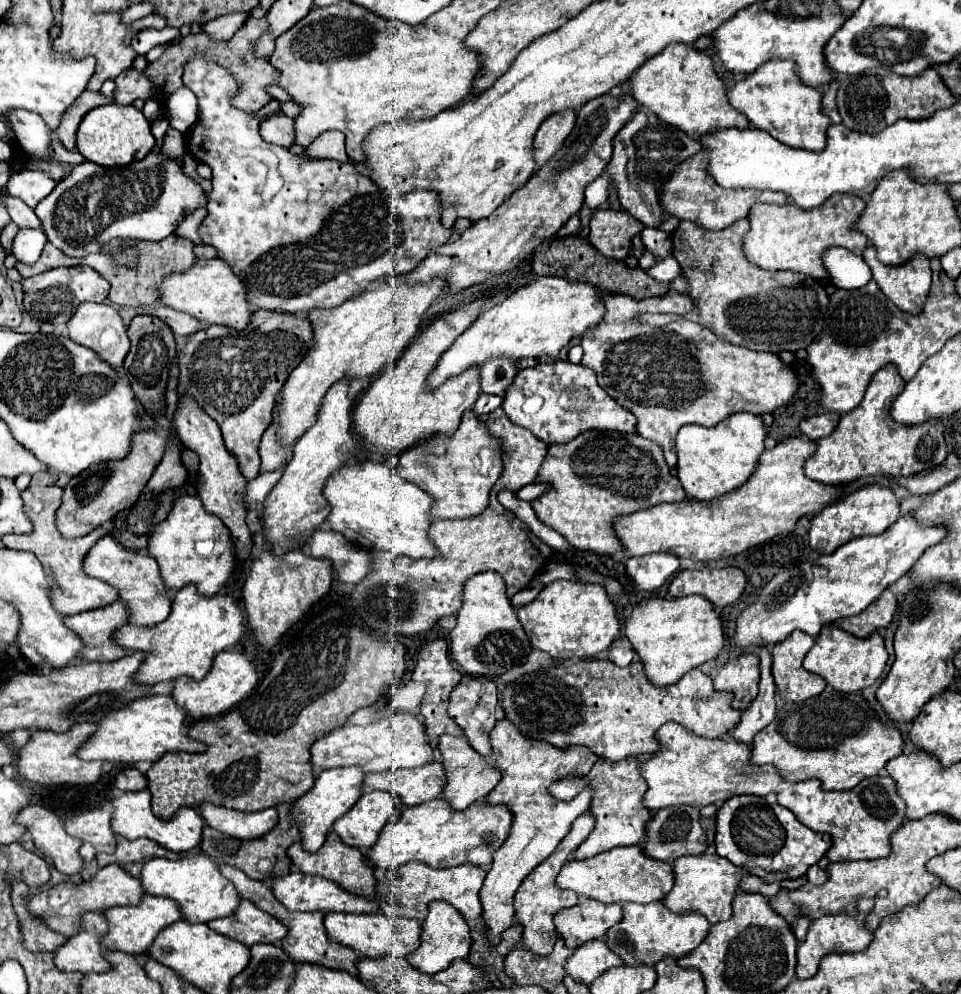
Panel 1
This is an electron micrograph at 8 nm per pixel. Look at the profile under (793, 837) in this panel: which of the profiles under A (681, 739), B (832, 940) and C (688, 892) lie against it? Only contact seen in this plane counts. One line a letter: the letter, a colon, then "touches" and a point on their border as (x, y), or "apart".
A: touches (742, 794)
B: apart
C: touches (731, 862)

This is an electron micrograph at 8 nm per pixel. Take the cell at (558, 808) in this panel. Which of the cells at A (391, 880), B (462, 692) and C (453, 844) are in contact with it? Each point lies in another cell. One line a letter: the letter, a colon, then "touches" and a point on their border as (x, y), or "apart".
A: touches (479, 895)
B: touches (489, 739)
C: touches (508, 832)

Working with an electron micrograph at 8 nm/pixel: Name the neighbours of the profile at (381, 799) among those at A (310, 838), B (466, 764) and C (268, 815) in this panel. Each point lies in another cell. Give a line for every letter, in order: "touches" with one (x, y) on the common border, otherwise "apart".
A: touches (348, 810)
B: apart
C: apart

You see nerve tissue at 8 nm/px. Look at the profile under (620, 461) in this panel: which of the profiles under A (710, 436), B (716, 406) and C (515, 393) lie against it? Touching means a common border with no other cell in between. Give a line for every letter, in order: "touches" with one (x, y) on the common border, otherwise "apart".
A: touches (682, 485)
B: touches (657, 444)
C: touches (592, 429)

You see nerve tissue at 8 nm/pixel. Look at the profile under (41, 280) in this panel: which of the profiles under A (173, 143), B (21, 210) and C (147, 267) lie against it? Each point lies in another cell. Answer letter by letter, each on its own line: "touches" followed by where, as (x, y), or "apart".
A: apart
B: apart
C: touches (73, 266)

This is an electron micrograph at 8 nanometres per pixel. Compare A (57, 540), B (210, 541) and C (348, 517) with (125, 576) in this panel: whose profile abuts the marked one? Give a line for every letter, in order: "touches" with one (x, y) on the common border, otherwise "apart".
A: touches (96, 577)
B: touches (158, 569)
C: apart

